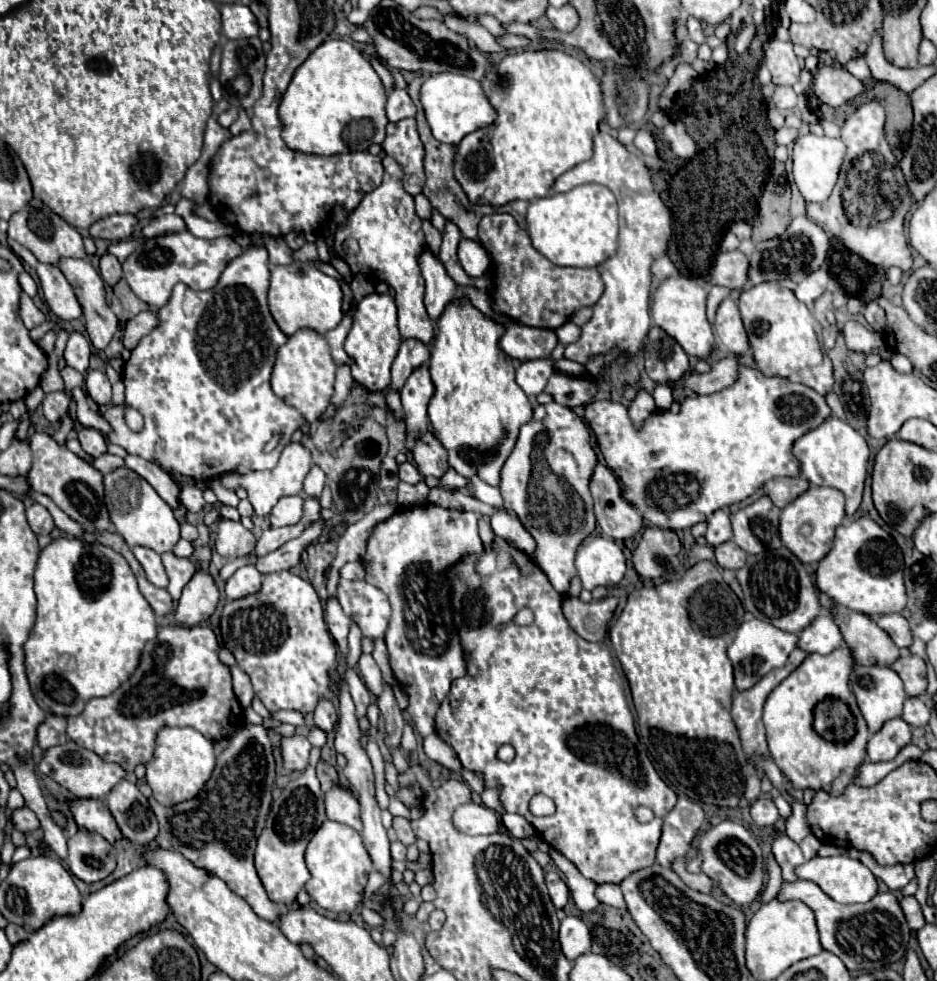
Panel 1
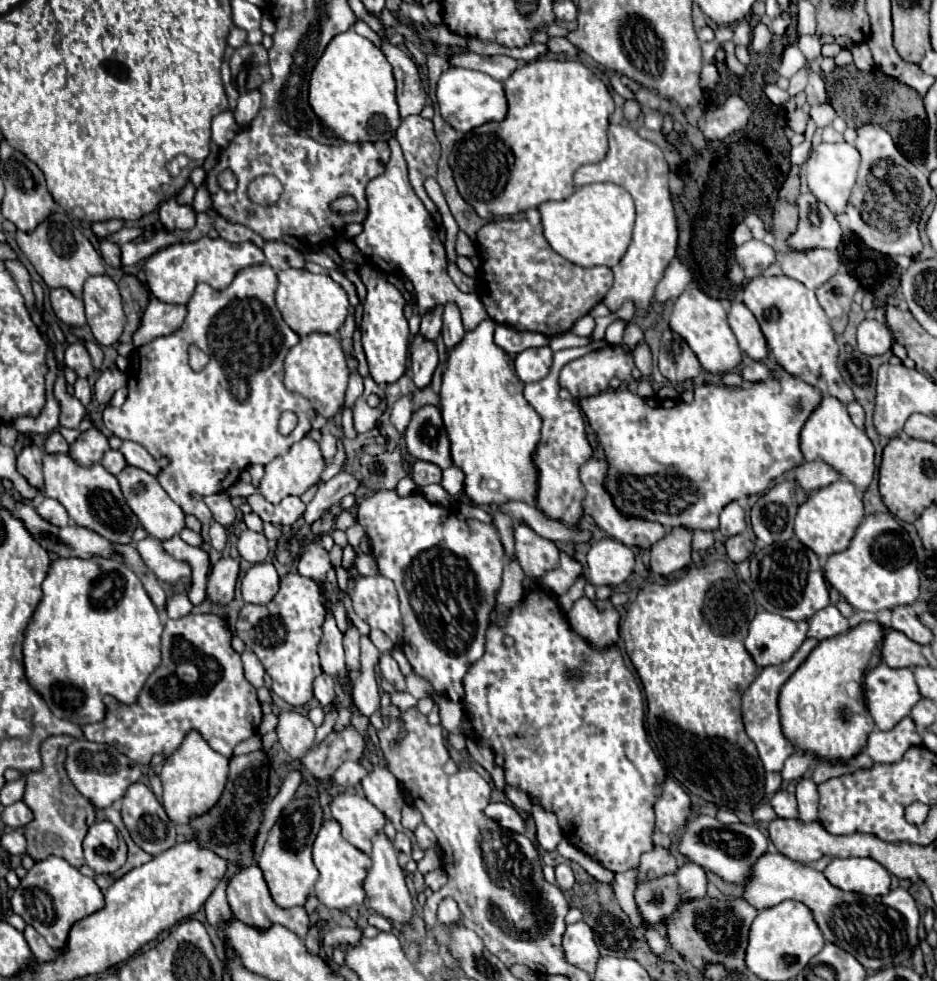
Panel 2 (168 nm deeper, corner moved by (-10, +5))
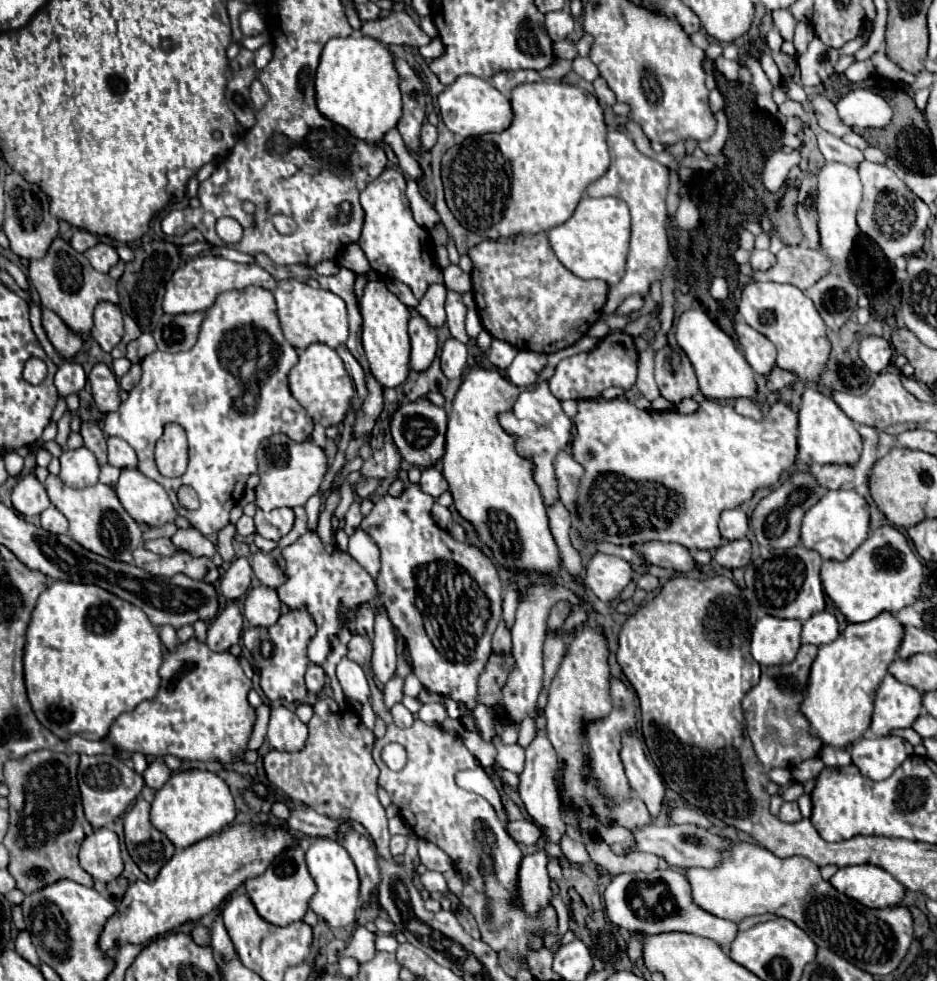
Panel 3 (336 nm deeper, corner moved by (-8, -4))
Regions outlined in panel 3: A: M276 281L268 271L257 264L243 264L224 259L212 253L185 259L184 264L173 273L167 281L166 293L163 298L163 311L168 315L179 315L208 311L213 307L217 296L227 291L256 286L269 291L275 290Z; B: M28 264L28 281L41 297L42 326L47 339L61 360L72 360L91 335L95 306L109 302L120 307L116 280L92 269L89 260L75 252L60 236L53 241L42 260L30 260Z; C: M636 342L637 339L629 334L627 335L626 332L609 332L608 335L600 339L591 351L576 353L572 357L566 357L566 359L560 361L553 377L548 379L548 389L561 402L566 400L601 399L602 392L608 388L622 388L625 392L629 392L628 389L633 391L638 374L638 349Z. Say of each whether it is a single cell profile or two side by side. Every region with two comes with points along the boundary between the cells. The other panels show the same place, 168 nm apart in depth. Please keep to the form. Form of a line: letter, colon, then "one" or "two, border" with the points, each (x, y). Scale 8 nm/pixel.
A: one
B: two, border (42, 308), (48, 308), (54, 312), (64, 324), (84, 341)
C: one

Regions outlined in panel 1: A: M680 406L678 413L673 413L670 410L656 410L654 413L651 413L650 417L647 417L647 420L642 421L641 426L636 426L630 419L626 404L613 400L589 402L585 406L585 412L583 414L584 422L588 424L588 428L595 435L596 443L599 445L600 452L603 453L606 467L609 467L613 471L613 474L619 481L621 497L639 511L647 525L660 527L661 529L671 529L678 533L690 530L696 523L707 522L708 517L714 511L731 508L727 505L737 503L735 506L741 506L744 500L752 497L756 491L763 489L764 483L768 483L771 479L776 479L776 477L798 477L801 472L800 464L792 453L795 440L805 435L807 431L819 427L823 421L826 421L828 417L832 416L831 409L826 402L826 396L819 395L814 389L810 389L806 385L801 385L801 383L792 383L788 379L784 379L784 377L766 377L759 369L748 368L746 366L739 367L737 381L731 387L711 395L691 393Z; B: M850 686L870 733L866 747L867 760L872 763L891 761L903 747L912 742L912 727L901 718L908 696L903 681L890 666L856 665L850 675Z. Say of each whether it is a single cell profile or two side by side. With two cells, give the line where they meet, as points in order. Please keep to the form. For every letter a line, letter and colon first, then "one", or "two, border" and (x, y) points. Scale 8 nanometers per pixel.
A: one
B: two, border (900, 717), (895, 716), (887, 720), (870, 736)

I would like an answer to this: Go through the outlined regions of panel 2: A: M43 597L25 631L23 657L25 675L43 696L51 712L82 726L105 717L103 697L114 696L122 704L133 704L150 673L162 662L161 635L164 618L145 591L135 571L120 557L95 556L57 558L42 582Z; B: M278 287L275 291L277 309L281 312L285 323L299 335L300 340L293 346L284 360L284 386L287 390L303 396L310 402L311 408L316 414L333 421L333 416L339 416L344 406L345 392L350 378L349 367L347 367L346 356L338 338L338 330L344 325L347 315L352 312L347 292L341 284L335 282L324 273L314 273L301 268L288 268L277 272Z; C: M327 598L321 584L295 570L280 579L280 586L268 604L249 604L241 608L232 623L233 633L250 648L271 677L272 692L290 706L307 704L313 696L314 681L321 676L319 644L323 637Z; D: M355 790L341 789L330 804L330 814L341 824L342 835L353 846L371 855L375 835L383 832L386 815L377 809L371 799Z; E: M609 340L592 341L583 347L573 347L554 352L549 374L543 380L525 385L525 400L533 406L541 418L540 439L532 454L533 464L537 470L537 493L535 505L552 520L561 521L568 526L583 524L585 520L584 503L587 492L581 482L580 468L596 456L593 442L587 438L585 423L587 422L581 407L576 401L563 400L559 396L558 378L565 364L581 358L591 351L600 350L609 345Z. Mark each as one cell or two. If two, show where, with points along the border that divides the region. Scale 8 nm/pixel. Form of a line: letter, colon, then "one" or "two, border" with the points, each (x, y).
A: one
B: two, border (336, 336), (330, 333), (311, 331), (300, 337)
C: one
D: one
E: one

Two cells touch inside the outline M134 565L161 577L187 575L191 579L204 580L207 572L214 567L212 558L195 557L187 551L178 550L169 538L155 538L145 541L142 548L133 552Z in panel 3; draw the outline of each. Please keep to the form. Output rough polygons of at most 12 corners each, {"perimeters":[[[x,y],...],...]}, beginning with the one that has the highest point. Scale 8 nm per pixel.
{"perimeters":[[[170,538],[145,541],[142,548],[170,556],[178,550]],[[145,548],[134,565],[161,577],[187,575],[204,580],[212,558],[177,550],[170,556]]]}

